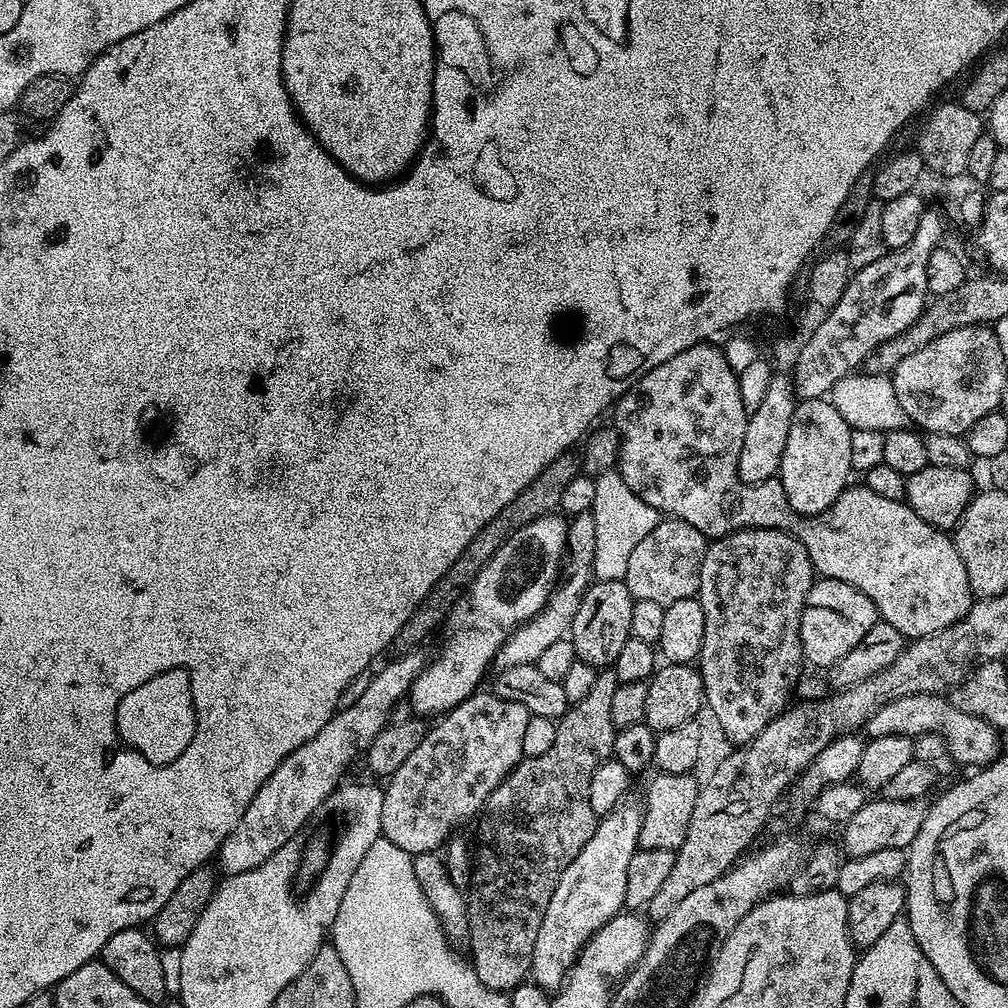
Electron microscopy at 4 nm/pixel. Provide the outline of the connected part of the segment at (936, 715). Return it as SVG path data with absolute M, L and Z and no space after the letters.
M931 692L930 694L910 694L897 700L886 702L866 725L869 737L874 736L907 736L915 738L933 732L946 742L948 756L960 764L969 764L972 770L979 770L985 764L993 764L1001 755L1001 733L990 722L982 718L974 718L974 714L966 714L952 705L951 699Z

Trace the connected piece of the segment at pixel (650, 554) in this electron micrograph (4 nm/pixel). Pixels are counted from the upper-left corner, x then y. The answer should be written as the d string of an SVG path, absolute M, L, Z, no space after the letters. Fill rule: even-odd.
M675 518L661 519L658 526L654 526L654 530L650 530L650 534L646 534L646 538L642 538L642 542L638 542L638 547L634 550L634 554L630 554L630 563L626 566L626 574L623 582L630 590L633 600L645 600L646 602L658 602L665 606L673 604L674 602L682 602L682 598L693 598L700 591L700 571L702 570L702 558L705 550L708 549L709 541L692 525L688 525L684 520Z

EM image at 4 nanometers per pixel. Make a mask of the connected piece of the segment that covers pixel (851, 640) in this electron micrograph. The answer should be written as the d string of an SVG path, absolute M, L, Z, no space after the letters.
M820 578L806 594L800 619L800 648L807 663L827 670L834 662L862 644L866 634L877 624L878 613L874 602L850 582Z

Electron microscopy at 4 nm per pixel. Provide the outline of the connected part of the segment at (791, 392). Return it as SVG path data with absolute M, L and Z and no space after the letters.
M774 374L770 378L770 387L758 410L750 413L746 426L746 438L743 439L741 454L738 457L738 474L746 484L760 484L775 477L780 470L782 454L786 450L786 438L794 422L794 410L798 403L791 375Z

